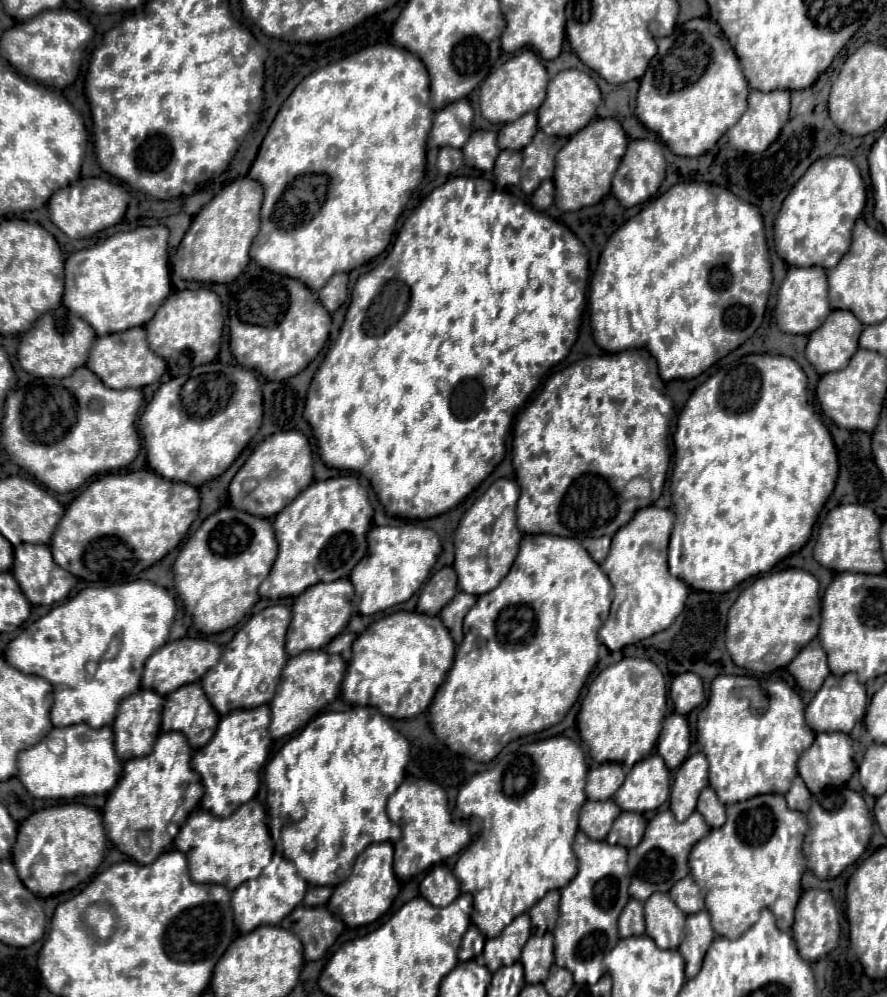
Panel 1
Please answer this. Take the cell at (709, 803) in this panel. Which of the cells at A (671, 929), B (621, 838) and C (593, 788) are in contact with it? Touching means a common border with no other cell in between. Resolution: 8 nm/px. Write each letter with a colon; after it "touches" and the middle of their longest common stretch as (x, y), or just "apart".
A: apart
B: apart
C: apart

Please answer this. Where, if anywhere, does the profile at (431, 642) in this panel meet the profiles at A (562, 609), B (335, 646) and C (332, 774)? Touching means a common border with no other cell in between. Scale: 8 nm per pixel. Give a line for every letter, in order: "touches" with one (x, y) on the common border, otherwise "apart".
A: touches (443, 680)
B: touches (351, 648)
C: touches (376, 708)

